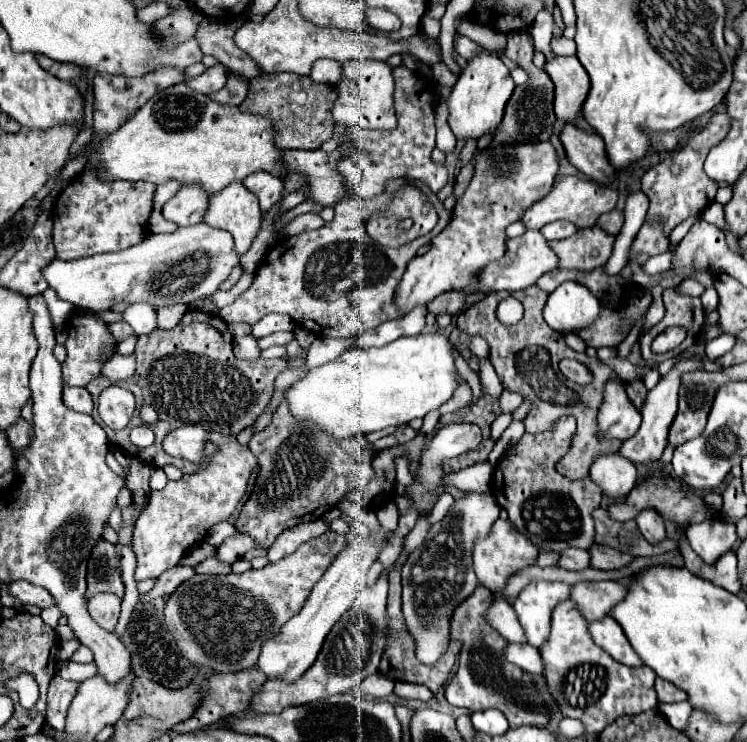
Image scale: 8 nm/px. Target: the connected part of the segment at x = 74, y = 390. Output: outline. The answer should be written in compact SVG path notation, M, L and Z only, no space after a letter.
M64 387L62 391L64 405L78 413L92 413L92 397L84 387Z

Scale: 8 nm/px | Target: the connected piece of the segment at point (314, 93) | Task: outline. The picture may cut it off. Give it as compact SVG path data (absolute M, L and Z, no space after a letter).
M266 73L250 81L248 97L240 109L272 119L276 127L276 145L280 149L318 149L332 137L332 105L336 97L336 87L318 85L310 77L300 77L294 73Z

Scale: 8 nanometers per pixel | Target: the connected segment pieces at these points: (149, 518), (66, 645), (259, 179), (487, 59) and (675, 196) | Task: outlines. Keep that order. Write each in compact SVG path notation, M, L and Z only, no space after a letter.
M216 433L214 445L218 445L220 451L208 461L208 465L202 465L192 475L184 475L180 481L170 481L162 491L152 491L148 505L138 517L132 533L132 547L138 559L134 573L136 581L156 579L160 573L174 567L210 527L226 521L244 497L248 477L256 467L256 457L242 447L236 437Z
M72 639L72 641L62 641L60 643L60 651L58 651L58 659L60 661L66 661L66 659L70 659L70 655L78 649L78 641L76 639Z
M252 173L248 175L248 179L242 181L242 185L254 195L258 195L264 213L280 199L284 189L282 179L276 179L274 175L268 175L268 173Z
M480 53L468 61L468 67L460 73L458 83L452 87L448 97L448 125L458 139L480 139L498 129L504 107L514 91L514 81L508 67L492 53Z
M724 109L716 111L710 117L710 123L692 133L692 137L672 155L668 155L664 161L648 169L642 177L642 191L650 199L650 209L646 213L646 221L658 221L662 225L664 235L670 235L670 231L686 221L690 215L704 211L716 195L716 183L704 173L704 159L710 153L712 147L724 141L730 129L730 117Z

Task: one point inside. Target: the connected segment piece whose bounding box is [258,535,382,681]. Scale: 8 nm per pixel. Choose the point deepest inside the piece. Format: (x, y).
(294, 648)

